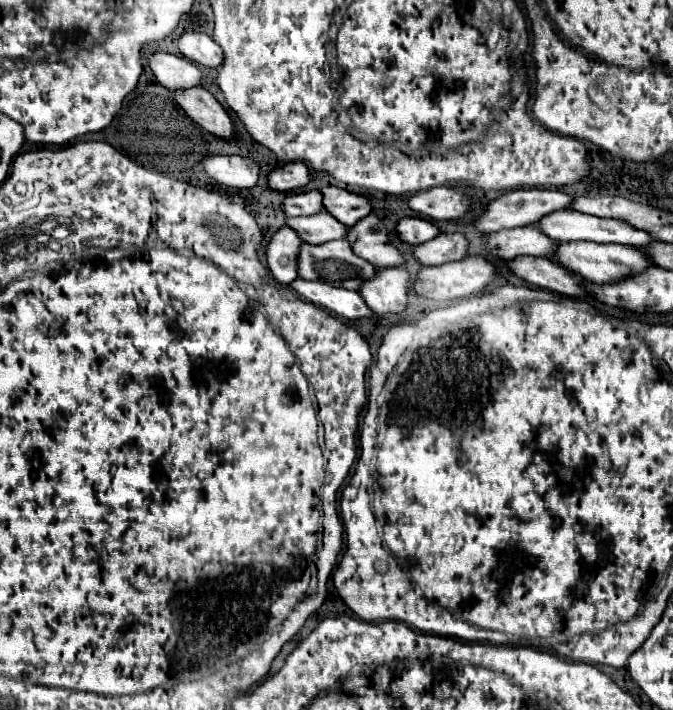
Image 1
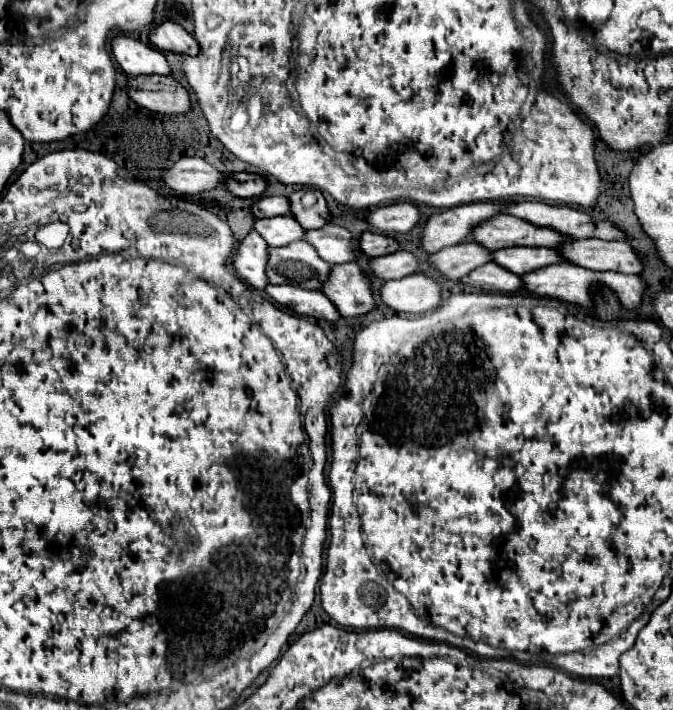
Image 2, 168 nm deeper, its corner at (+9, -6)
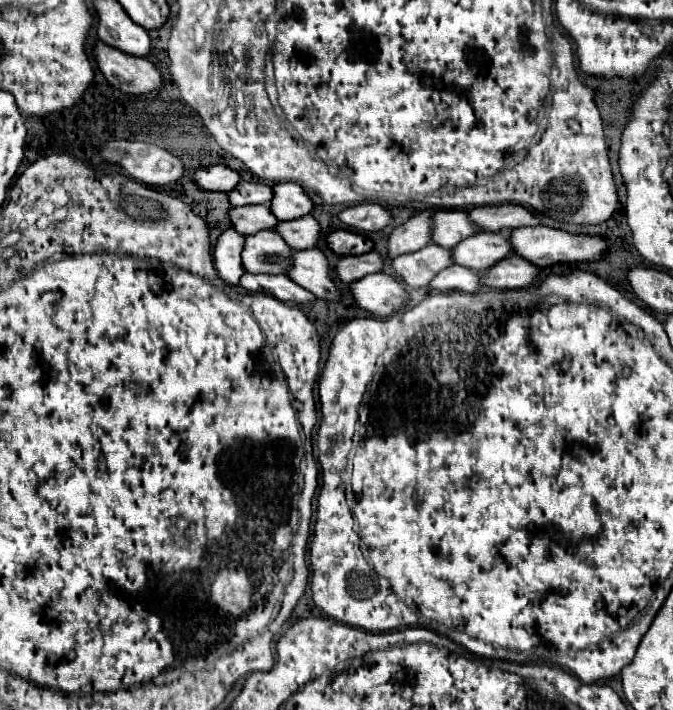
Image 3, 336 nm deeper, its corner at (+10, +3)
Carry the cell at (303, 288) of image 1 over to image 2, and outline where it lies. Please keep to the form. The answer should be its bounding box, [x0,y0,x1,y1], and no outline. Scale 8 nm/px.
[265,285,339,321]

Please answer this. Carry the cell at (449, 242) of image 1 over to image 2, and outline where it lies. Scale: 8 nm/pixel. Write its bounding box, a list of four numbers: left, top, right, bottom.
[369,251,419,281]

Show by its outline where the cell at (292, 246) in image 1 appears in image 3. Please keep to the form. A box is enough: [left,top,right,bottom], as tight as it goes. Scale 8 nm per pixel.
[214,228,246,286]

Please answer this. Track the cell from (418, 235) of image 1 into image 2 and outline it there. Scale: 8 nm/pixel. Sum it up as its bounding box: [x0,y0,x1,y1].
[359,233,399,257]

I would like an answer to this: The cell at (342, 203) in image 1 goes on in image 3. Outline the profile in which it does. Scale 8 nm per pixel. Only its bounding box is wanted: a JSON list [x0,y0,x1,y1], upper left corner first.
[270,184,314,220]

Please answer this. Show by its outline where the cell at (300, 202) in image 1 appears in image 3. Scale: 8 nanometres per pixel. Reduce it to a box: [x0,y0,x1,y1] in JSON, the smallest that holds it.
[228,182,274,206]

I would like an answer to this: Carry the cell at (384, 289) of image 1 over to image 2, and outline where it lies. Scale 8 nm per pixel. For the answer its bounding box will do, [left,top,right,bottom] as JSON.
[319,263,375,317]

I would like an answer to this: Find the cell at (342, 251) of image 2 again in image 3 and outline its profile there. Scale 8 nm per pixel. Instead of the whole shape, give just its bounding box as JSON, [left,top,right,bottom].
[276,216,322,250]

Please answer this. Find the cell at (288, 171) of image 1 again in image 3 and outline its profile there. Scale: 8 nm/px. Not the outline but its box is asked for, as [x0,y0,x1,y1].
[194,164,240,192]

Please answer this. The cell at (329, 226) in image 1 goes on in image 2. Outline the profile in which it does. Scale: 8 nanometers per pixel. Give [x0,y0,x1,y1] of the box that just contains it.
[253,215,303,247]

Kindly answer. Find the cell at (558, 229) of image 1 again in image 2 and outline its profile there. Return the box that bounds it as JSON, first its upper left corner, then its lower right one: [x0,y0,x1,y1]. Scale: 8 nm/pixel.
[471,215,569,251]

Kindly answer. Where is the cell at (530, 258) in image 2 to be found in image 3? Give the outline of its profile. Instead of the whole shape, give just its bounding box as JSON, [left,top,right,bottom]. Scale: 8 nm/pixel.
[454,232,514,270]

